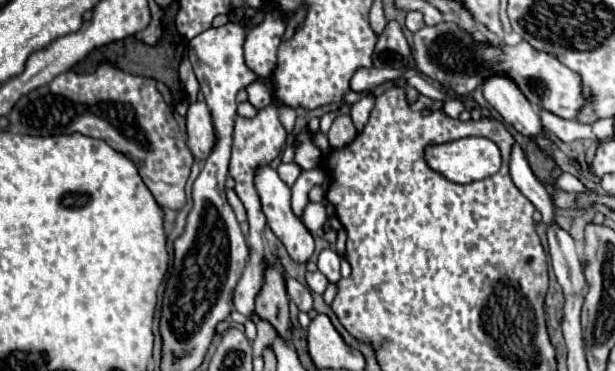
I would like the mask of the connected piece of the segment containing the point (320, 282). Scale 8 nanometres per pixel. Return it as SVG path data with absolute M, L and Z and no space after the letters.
M319 270L317 272L307 272L307 286L317 292L317 294L323 294L325 288L329 286L329 280L325 274L321 274Z

